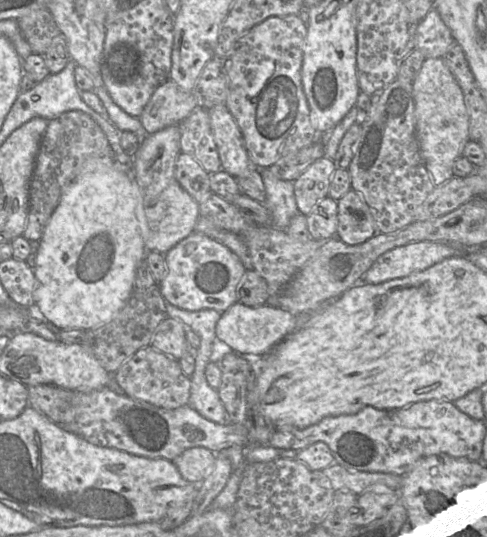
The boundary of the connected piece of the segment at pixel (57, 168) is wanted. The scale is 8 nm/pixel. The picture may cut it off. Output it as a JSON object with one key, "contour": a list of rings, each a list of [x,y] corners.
{"contour":[[[73,110],[48,122],[30,181],[29,211],[22,234],[29,241],[41,239],[64,188],[82,173],[83,166],[89,160],[114,158],[114,152],[105,133],[88,114]]]}

